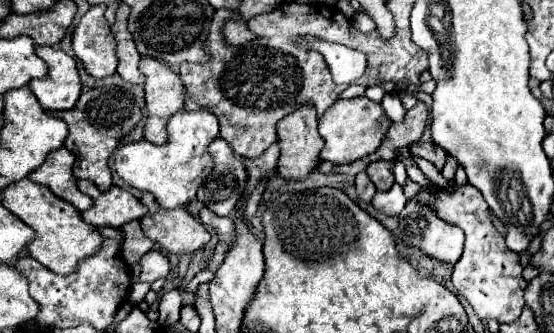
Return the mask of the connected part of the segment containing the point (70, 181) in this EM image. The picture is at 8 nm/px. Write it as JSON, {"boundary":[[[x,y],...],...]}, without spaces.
{"boundary":[[[57,148],[55,152],[47,154],[47,160],[37,168],[37,172],[31,172],[31,180],[47,186],[55,196],[61,200],[73,204],[79,212],[91,208],[93,200],[79,192],[77,180],[71,172],[71,166],[75,162],[75,156],[67,148]]]}

